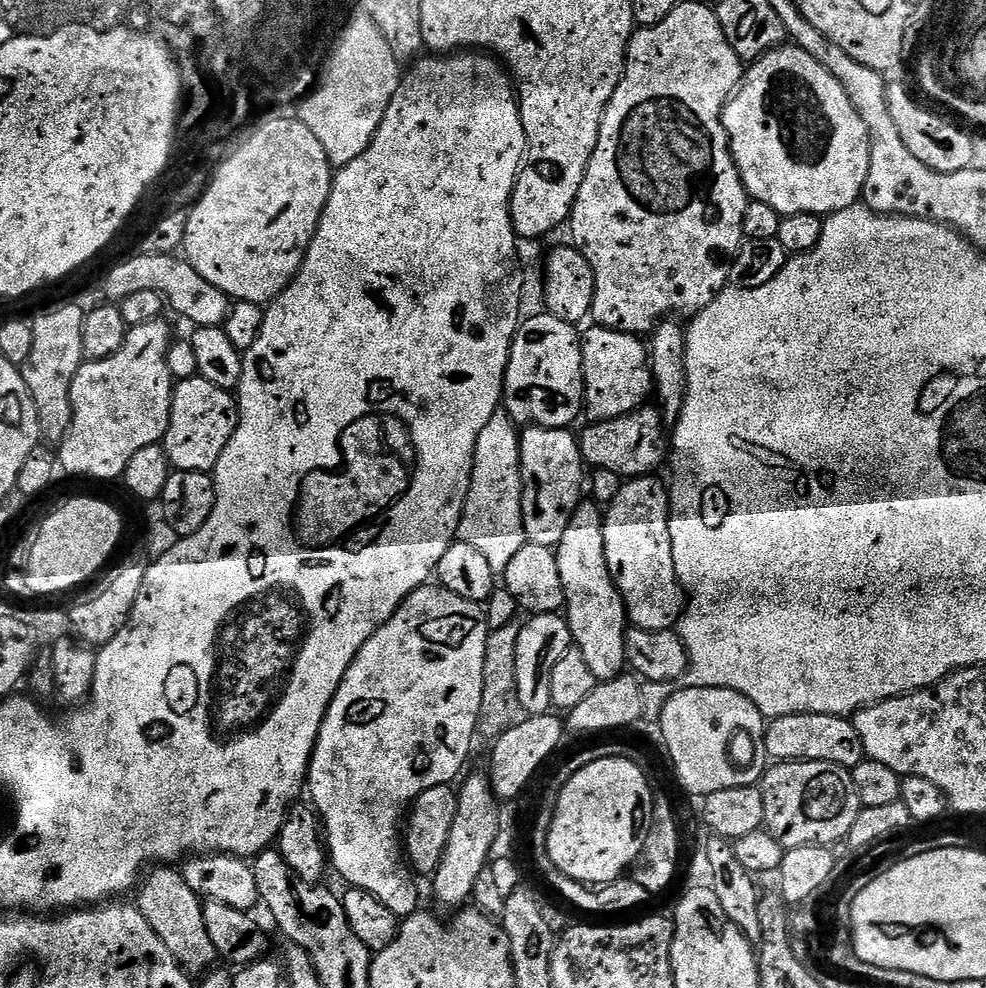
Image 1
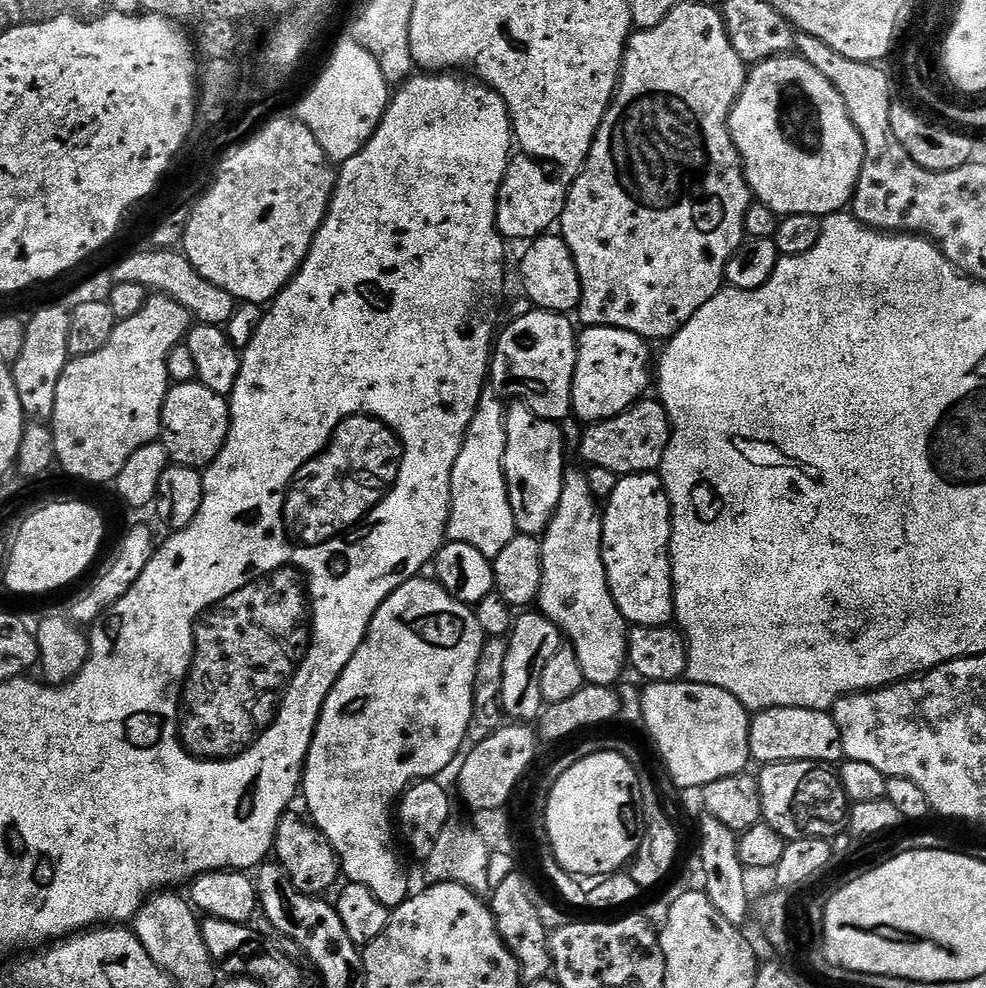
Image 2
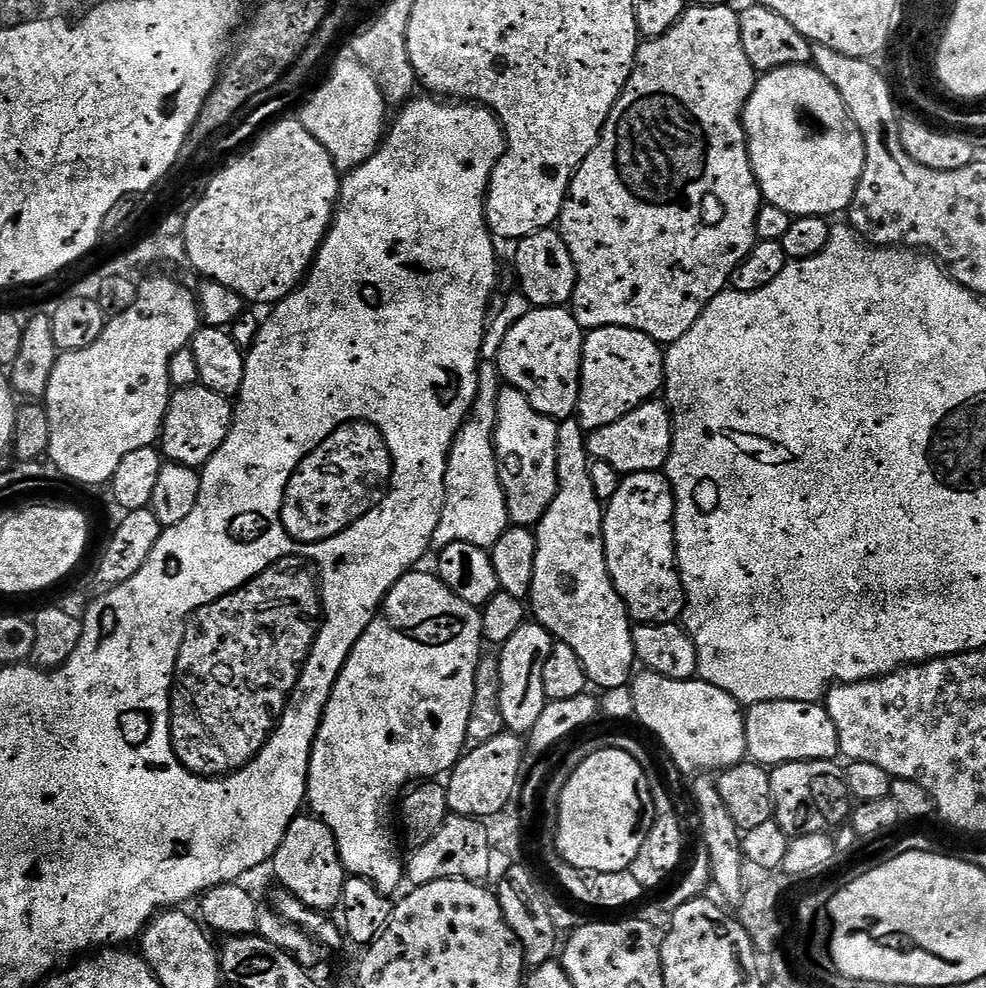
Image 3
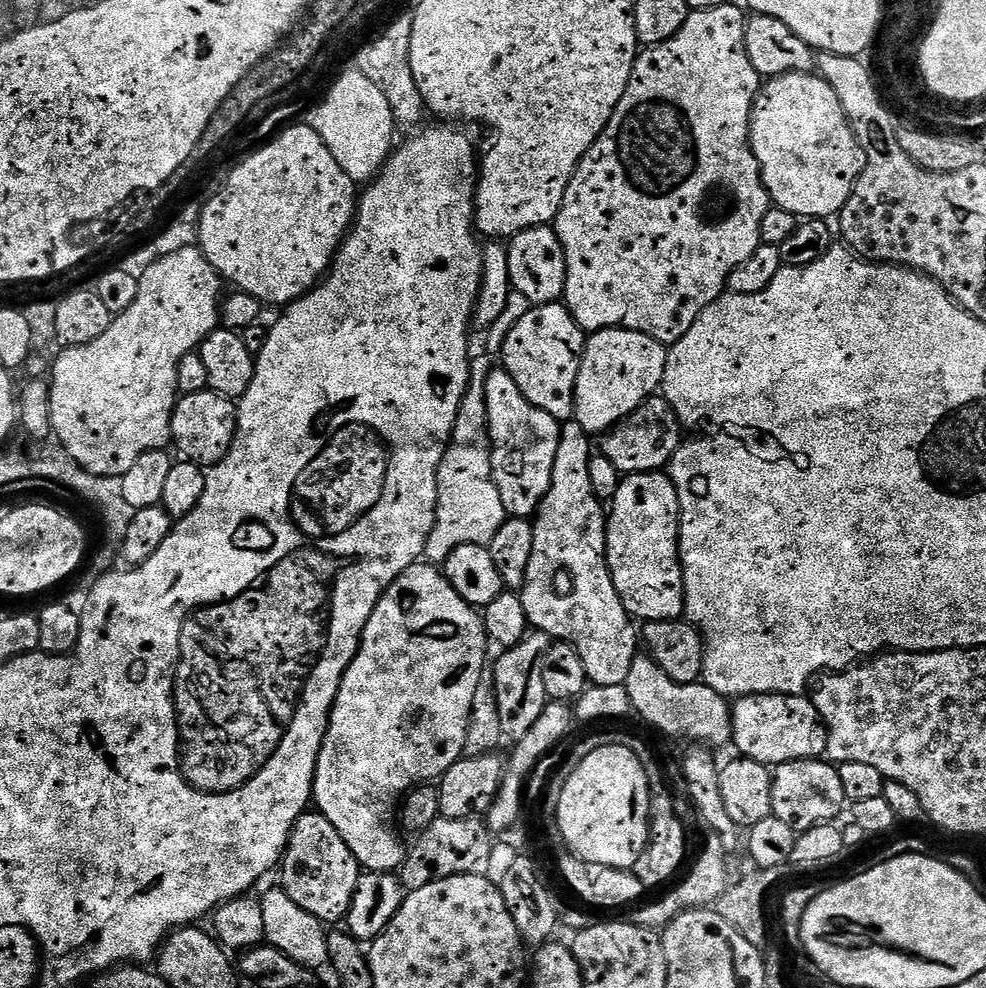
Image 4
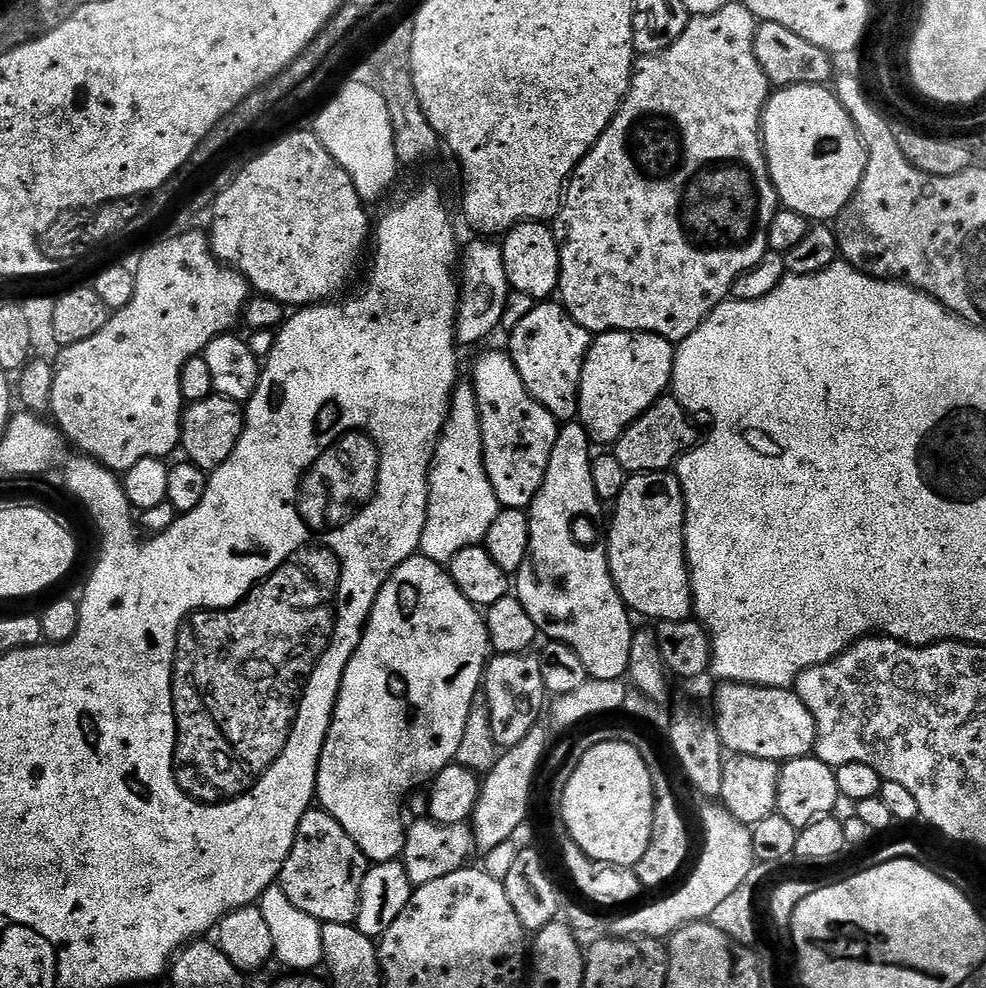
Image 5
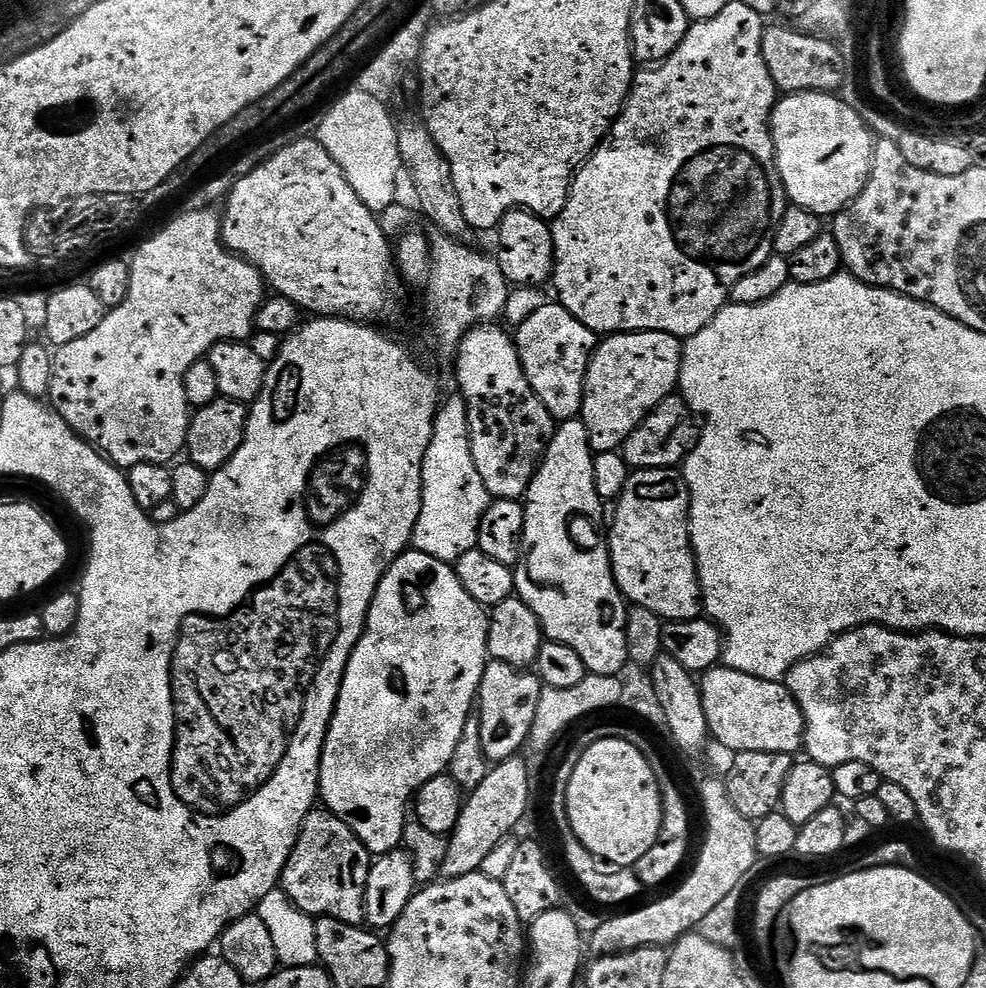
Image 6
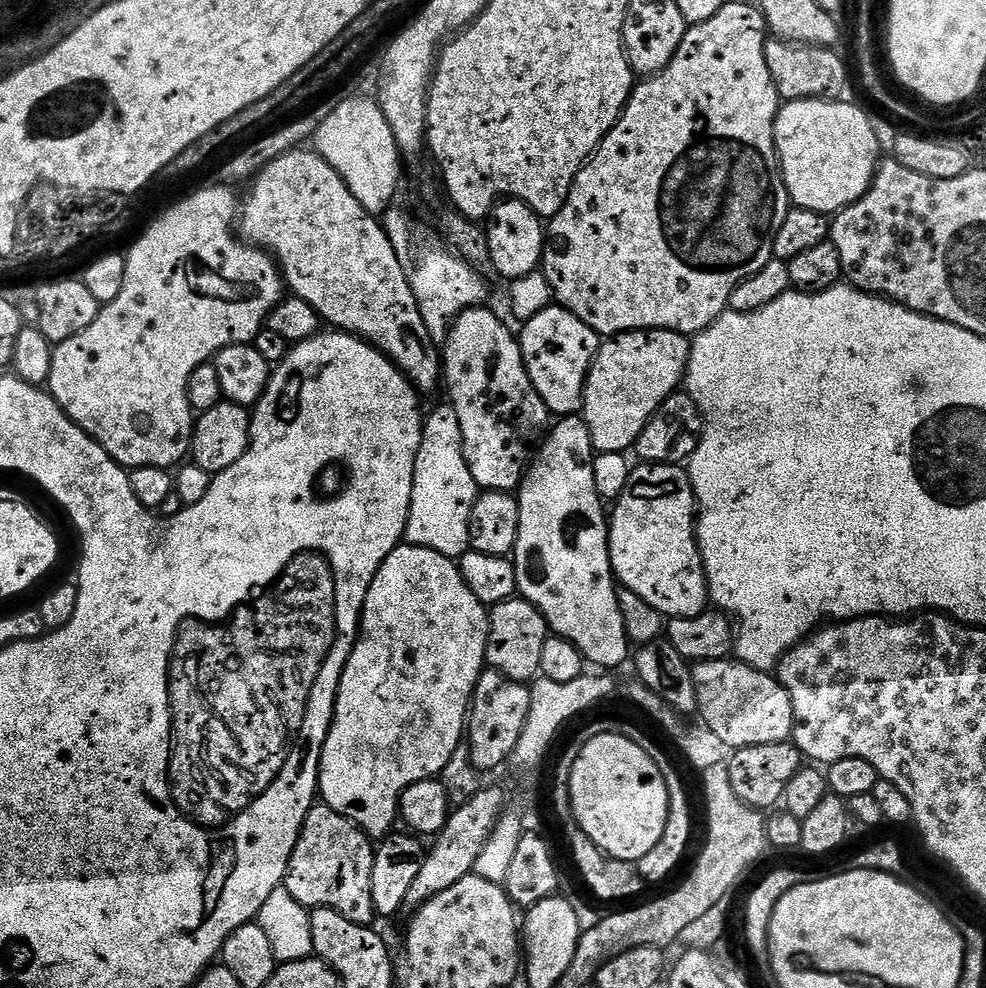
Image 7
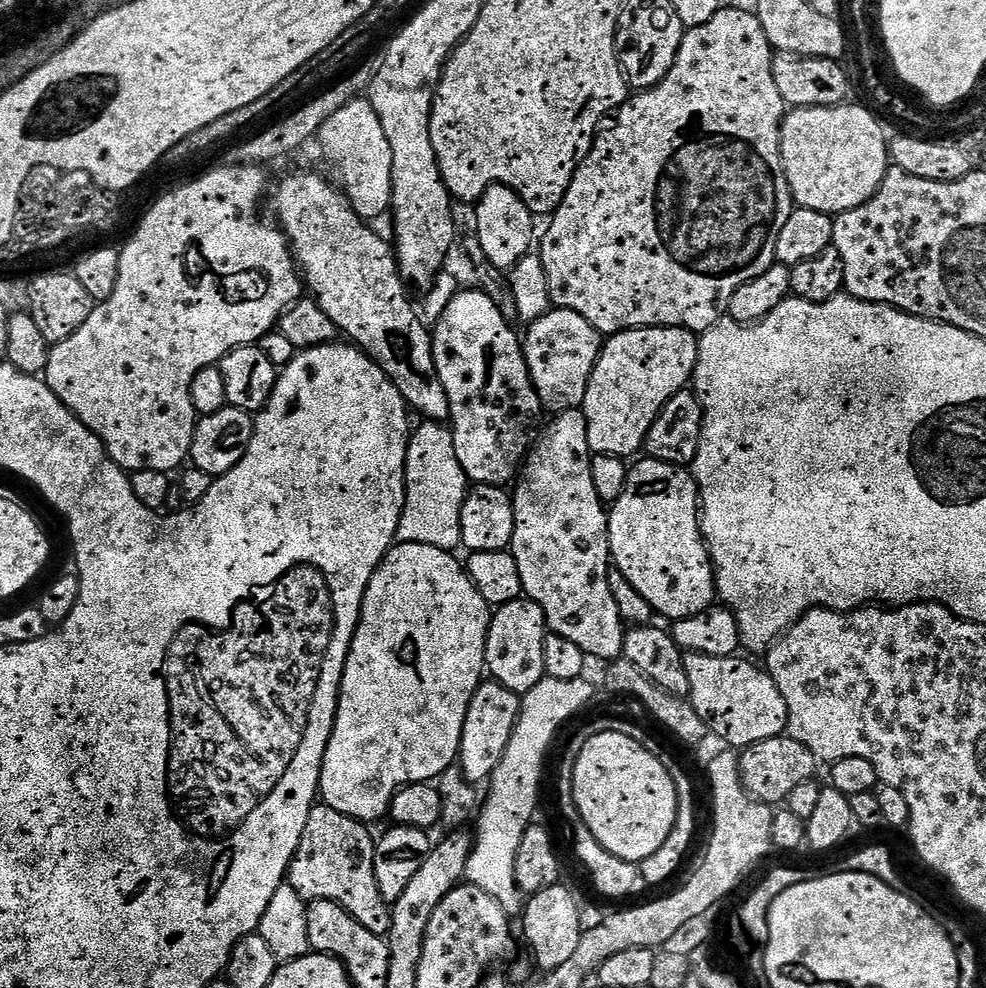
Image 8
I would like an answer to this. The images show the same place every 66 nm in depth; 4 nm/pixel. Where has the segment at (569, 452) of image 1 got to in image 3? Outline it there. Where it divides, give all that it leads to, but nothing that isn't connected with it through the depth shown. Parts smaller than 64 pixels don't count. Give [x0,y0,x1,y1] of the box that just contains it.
[496,387,560,526]

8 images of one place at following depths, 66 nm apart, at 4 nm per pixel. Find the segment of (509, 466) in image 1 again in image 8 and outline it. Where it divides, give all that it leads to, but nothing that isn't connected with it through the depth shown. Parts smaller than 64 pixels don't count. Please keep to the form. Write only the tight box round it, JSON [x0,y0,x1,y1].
[396,420,470,552]

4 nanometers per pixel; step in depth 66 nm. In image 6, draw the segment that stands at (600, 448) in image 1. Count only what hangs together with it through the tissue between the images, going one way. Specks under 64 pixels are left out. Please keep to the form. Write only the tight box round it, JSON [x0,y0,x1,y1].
[622,396,702,470]

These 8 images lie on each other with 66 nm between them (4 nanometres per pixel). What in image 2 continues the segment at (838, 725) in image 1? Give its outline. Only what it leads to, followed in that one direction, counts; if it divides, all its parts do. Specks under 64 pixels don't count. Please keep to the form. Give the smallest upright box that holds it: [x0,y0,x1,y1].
[748,708,845,766]

